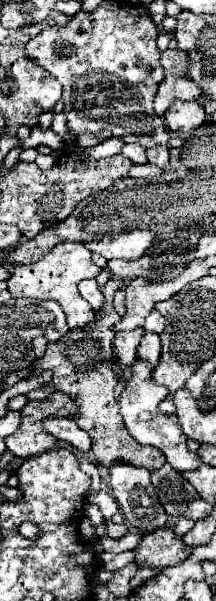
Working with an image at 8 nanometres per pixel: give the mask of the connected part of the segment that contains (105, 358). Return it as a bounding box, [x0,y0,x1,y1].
[33,279,165,471]

